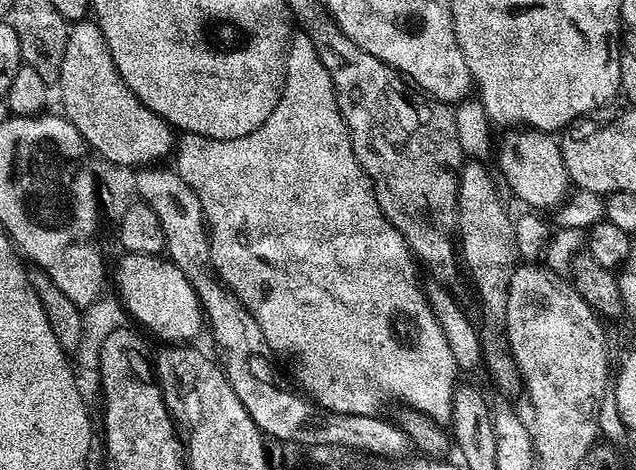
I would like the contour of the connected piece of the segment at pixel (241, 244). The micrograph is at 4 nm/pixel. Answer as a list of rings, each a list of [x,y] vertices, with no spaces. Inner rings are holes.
[[[308,34],[294,35],[289,42],[285,55],[285,85],[281,91],[275,110],[267,117],[267,122],[259,126],[259,130],[251,130],[251,134],[243,134],[243,138],[216,140],[203,134],[184,133],[176,141],[175,170],[195,190],[199,202],[205,211],[205,223],[209,229],[209,245],[211,246],[212,266],[221,281],[231,292],[241,299],[243,306],[259,322],[263,330],[263,338],[267,338],[269,347],[274,353],[281,354],[284,348],[290,348],[301,355],[301,368],[305,384],[310,388],[310,395],[316,403],[329,412],[339,414],[359,414],[360,416],[376,416],[384,413],[384,408],[392,400],[406,404],[406,409],[429,416],[437,425],[445,426],[453,419],[453,397],[459,387],[459,369],[455,357],[451,354],[450,343],[439,326],[439,321],[432,313],[432,306],[426,296],[426,285],[421,284],[422,269],[419,267],[413,252],[407,246],[403,234],[387,222],[383,210],[379,210],[379,202],[375,198],[375,190],[369,175],[359,166],[355,158],[353,143],[349,137],[347,126],[343,122],[343,114],[335,98],[335,86],[323,64],[313,39]],[[396,324],[402,324],[401,332]]]

